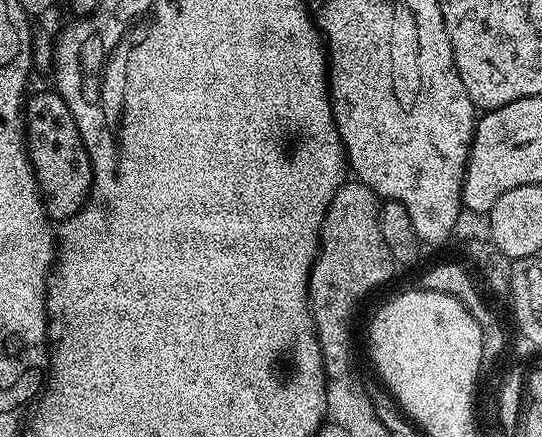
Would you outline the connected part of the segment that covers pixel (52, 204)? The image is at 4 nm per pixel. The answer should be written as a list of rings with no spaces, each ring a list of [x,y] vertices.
[[[57,92],[37,93],[25,102],[25,143],[29,154],[29,162],[33,164],[33,174],[37,177],[37,185],[41,189],[41,200],[45,202],[45,212],[54,222],[66,221],[81,210],[89,193],[93,190],[93,168],[87,155],[87,147],[79,135],[79,127],[75,127],[75,115],[71,115],[71,107],[63,103]]]

